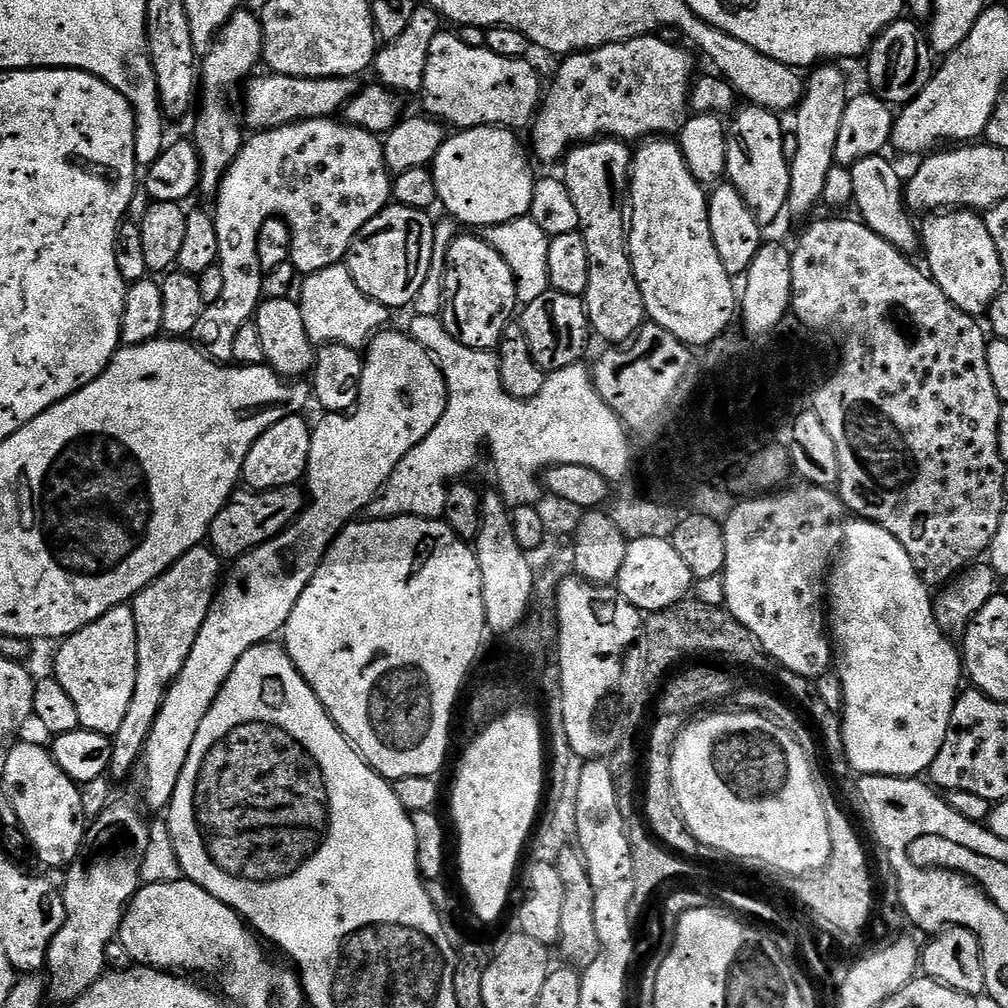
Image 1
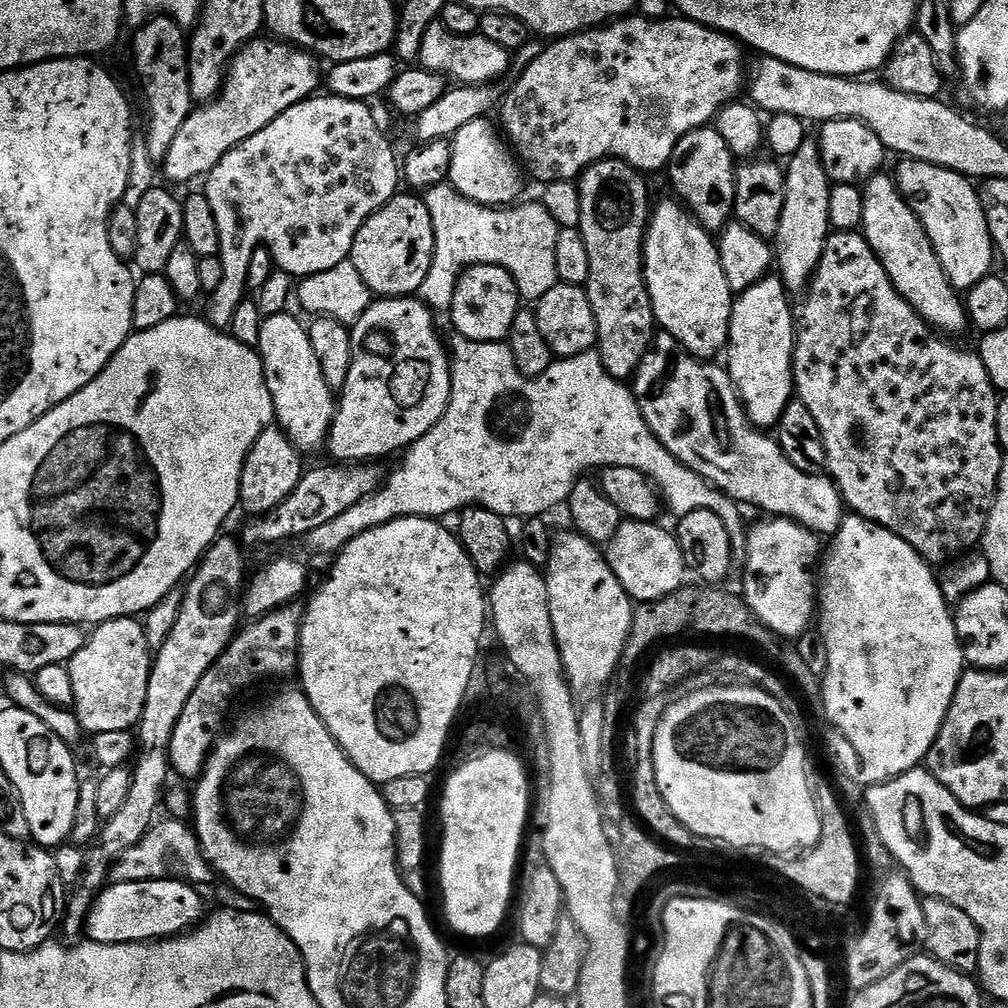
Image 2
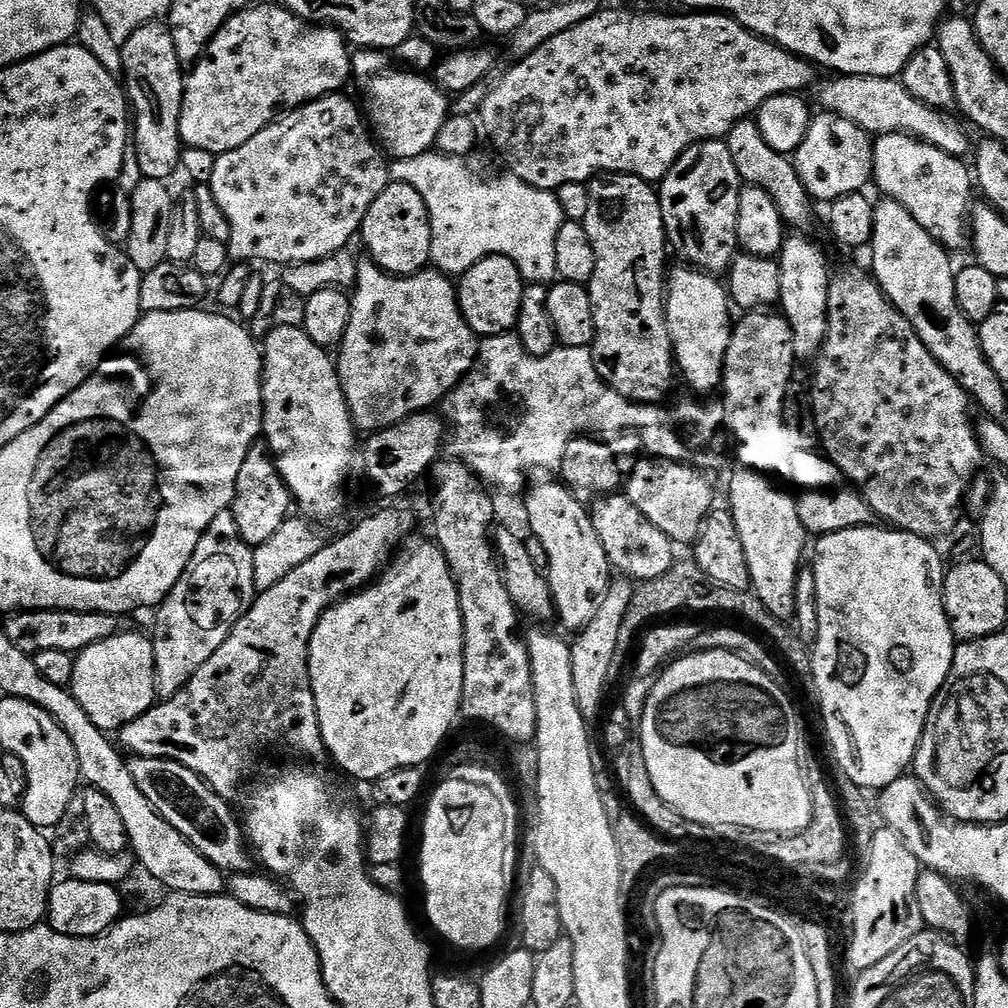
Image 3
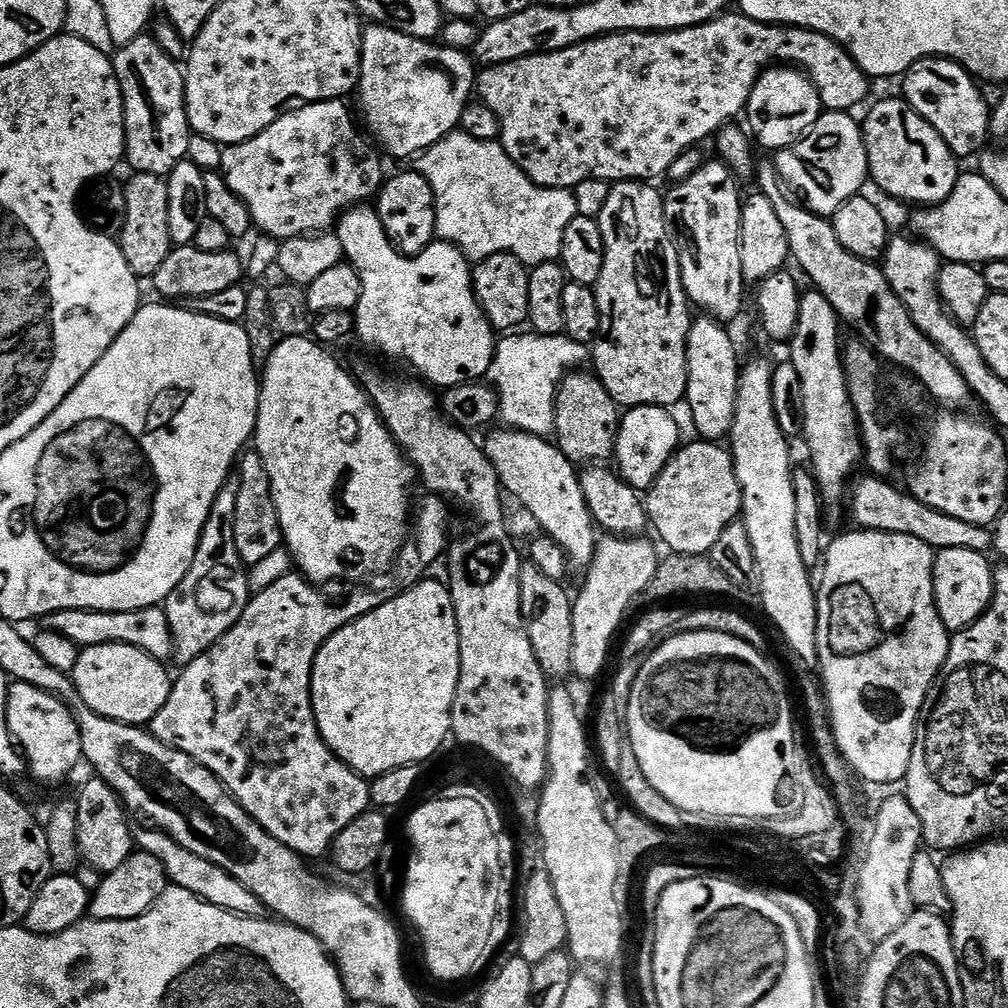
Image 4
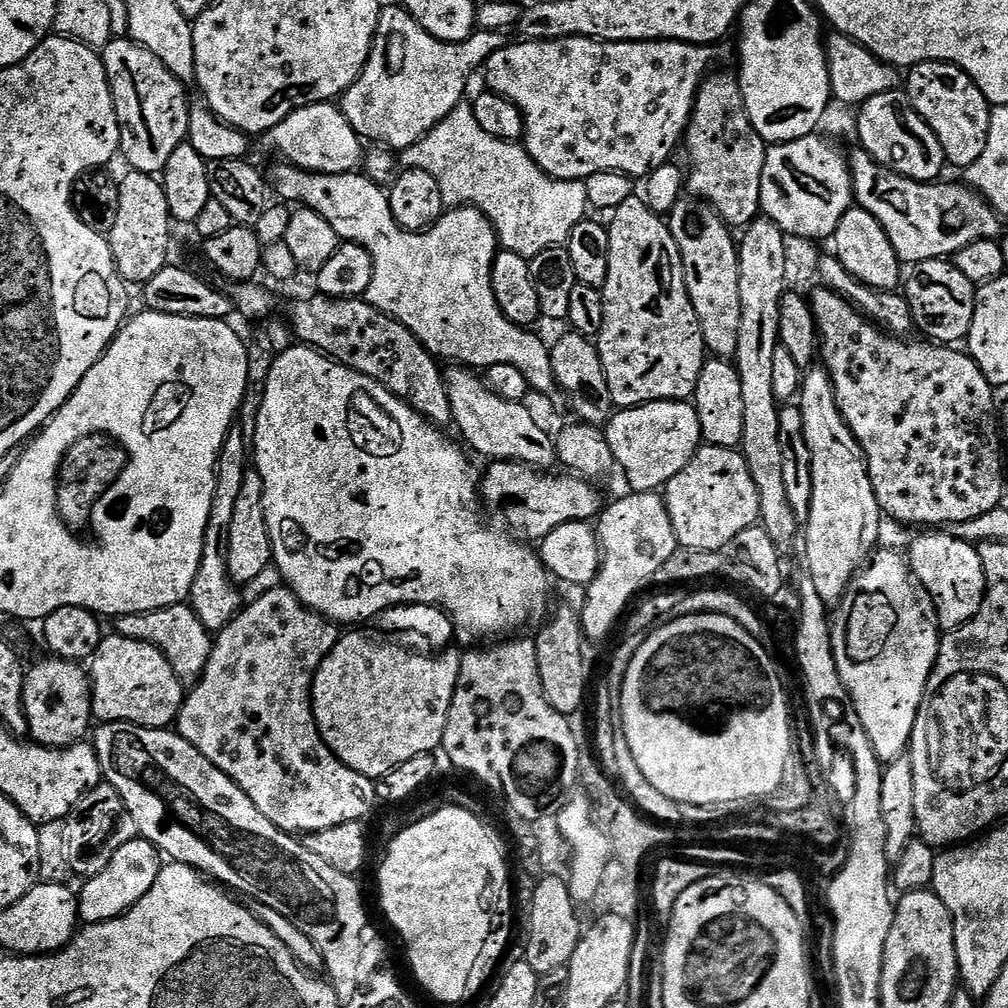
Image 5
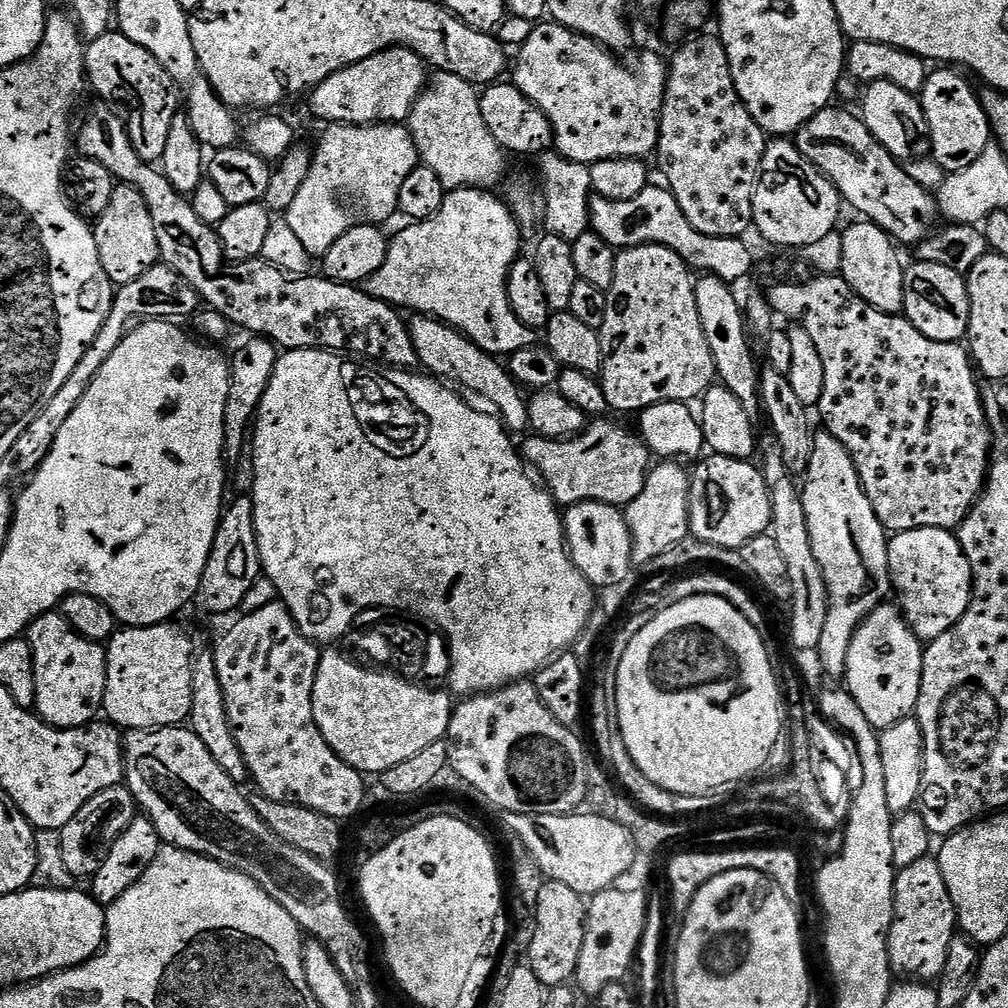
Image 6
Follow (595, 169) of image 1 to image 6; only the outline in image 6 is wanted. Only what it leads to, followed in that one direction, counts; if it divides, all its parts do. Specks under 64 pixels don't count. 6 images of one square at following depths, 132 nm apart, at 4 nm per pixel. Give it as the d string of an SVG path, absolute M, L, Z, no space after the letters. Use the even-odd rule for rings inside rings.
M646 244L637 248L623 249L616 257L616 274L612 287L607 289L608 305L606 306L606 322L598 329L602 342L604 366L599 373L600 389L606 394L609 409L616 412L633 412L639 414L655 404L682 404L699 401L717 379L714 366L714 354L710 354L710 345L706 342L706 334L702 332L702 318L698 318L698 302L696 301L695 279L691 269L674 251L658 244Z

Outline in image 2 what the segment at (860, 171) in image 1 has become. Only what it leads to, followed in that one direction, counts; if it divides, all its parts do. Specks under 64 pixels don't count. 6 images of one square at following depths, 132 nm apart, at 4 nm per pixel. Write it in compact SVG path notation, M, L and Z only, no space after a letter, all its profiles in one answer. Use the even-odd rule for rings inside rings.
M877 174L871 176L863 185L864 205L862 206L862 235L868 239L878 262L886 270L890 282L910 306L928 325L941 334L960 332L969 327L965 301L961 293L946 278L934 246L922 230L922 222L910 210L902 198L900 188L891 175Z

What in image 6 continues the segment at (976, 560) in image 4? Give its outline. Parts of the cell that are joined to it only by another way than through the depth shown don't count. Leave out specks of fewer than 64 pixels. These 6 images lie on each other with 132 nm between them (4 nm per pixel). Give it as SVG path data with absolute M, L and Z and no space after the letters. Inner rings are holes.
M946 528L895 533L888 542L888 574L895 591L904 595L913 631L924 642L946 634L966 614L972 601L972 567L959 539Z

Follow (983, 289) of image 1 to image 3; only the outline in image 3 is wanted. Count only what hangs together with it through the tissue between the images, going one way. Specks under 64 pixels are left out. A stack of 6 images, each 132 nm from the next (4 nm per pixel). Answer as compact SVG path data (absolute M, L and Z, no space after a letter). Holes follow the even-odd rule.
M886 132L877 135L872 149L872 175L874 184L884 191L883 195L887 199L898 202L914 214L914 222L930 234L943 248L947 248L949 253L956 254L959 248L969 247L970 244L970 208L968 203L974 196L974 176L964 165L965 161L959 156L951 156L942 150L938 150L932 144L924 140L917 140L914 136L908 136L904 132Z

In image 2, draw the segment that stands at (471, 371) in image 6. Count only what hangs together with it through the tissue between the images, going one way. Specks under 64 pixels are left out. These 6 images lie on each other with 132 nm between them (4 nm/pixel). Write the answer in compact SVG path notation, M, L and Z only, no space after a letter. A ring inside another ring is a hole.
M567 530L555 537L552 553L546 565L550 618L554 622L554 634L558 642L560 657L564 663L564 673L568 675L568 685L577 697L583 698L587 692L607 689L620 666L620 659L628 636L632 633L632 613L634 602L622 590L622 582L614 578L605 553L597 545L575 530Z

